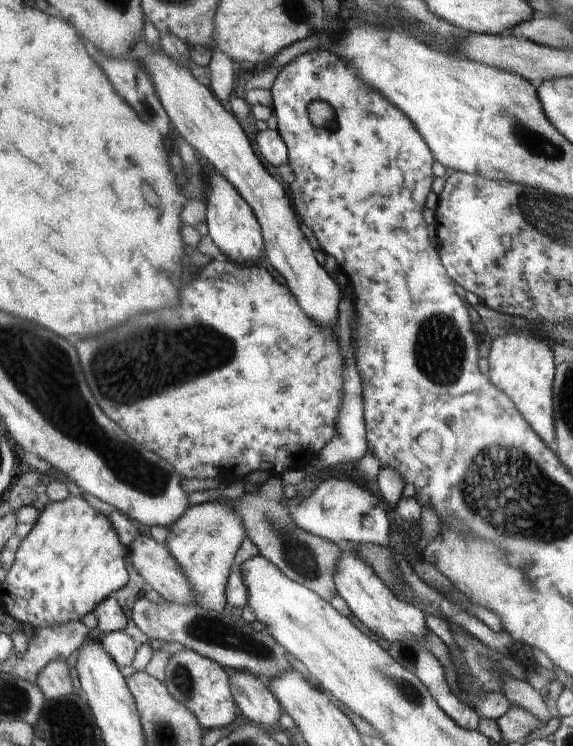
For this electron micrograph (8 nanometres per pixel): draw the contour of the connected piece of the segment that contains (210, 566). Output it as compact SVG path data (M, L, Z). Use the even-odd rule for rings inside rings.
M204 502L188 508L180 520L169 528L170 535L164 543L189 576L195 588L194 604L222 613L228 596L230 566L246 538L240 516L228 503Z

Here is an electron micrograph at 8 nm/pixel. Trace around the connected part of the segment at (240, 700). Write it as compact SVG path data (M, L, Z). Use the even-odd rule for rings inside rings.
M246 670L234 672L230 678L234 700L237 700L238 708L242 709L245 721L274 730L274 726L278 726L282 706L274 693L268 690L268 686L254 676L256 674Z

